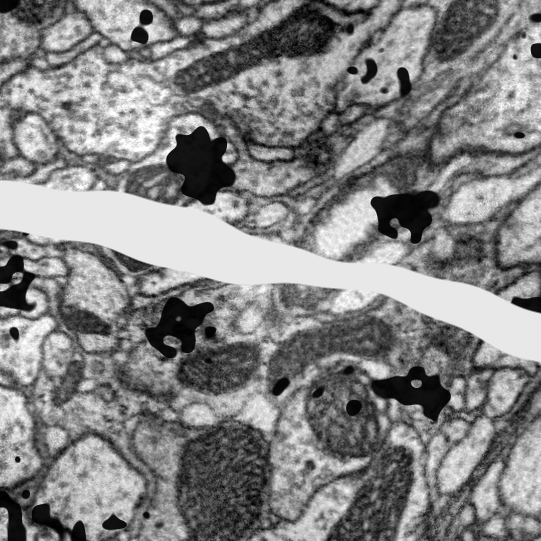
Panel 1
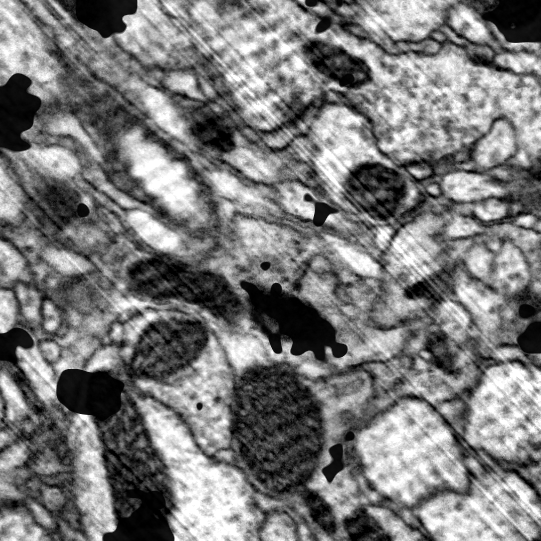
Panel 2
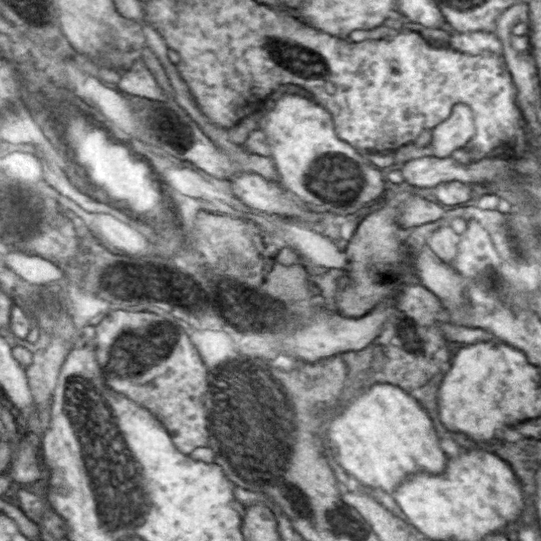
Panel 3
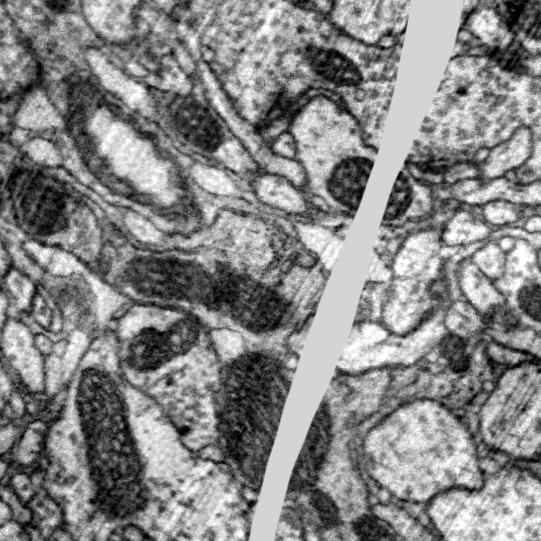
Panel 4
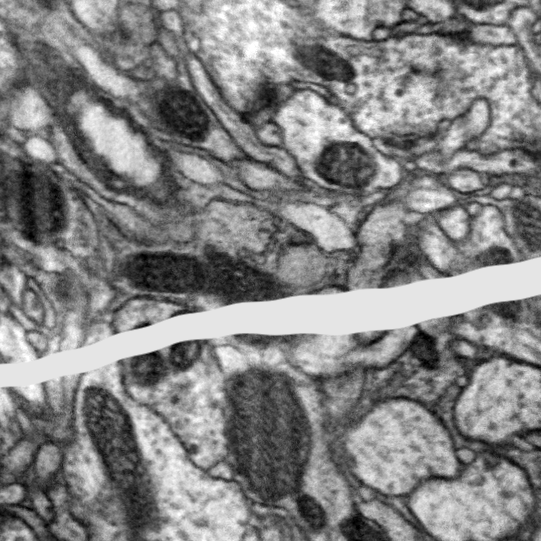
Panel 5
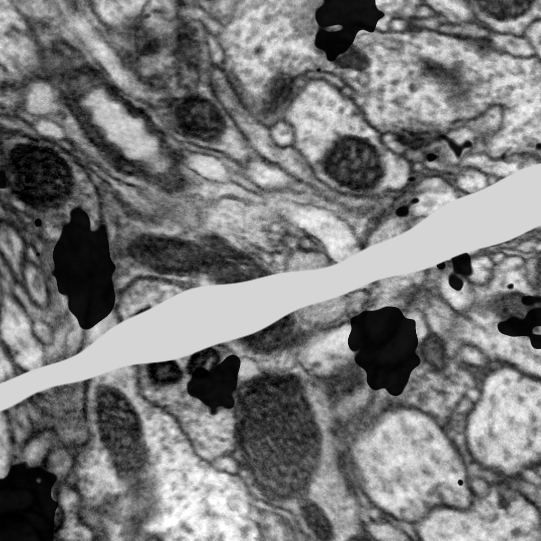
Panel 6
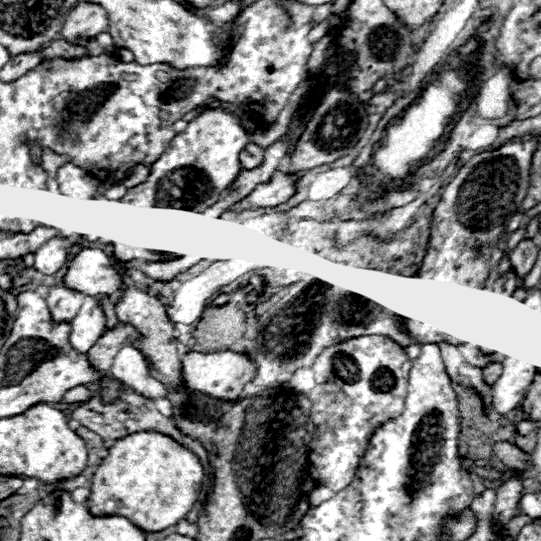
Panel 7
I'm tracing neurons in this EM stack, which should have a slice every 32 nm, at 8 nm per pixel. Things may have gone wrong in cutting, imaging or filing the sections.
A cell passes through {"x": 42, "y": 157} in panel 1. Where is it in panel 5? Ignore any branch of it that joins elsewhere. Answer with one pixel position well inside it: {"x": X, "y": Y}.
{"x": 476, "y": 119}

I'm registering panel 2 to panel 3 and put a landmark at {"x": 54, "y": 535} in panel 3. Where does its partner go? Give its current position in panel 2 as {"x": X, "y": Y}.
{"x": 72, "y": 529}

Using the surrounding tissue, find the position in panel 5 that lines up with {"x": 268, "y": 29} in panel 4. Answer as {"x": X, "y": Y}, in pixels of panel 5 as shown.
{"x": 250, "y": 19}

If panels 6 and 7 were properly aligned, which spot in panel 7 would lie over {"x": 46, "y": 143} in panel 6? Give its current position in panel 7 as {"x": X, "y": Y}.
{"x": 483, "y": 155}

